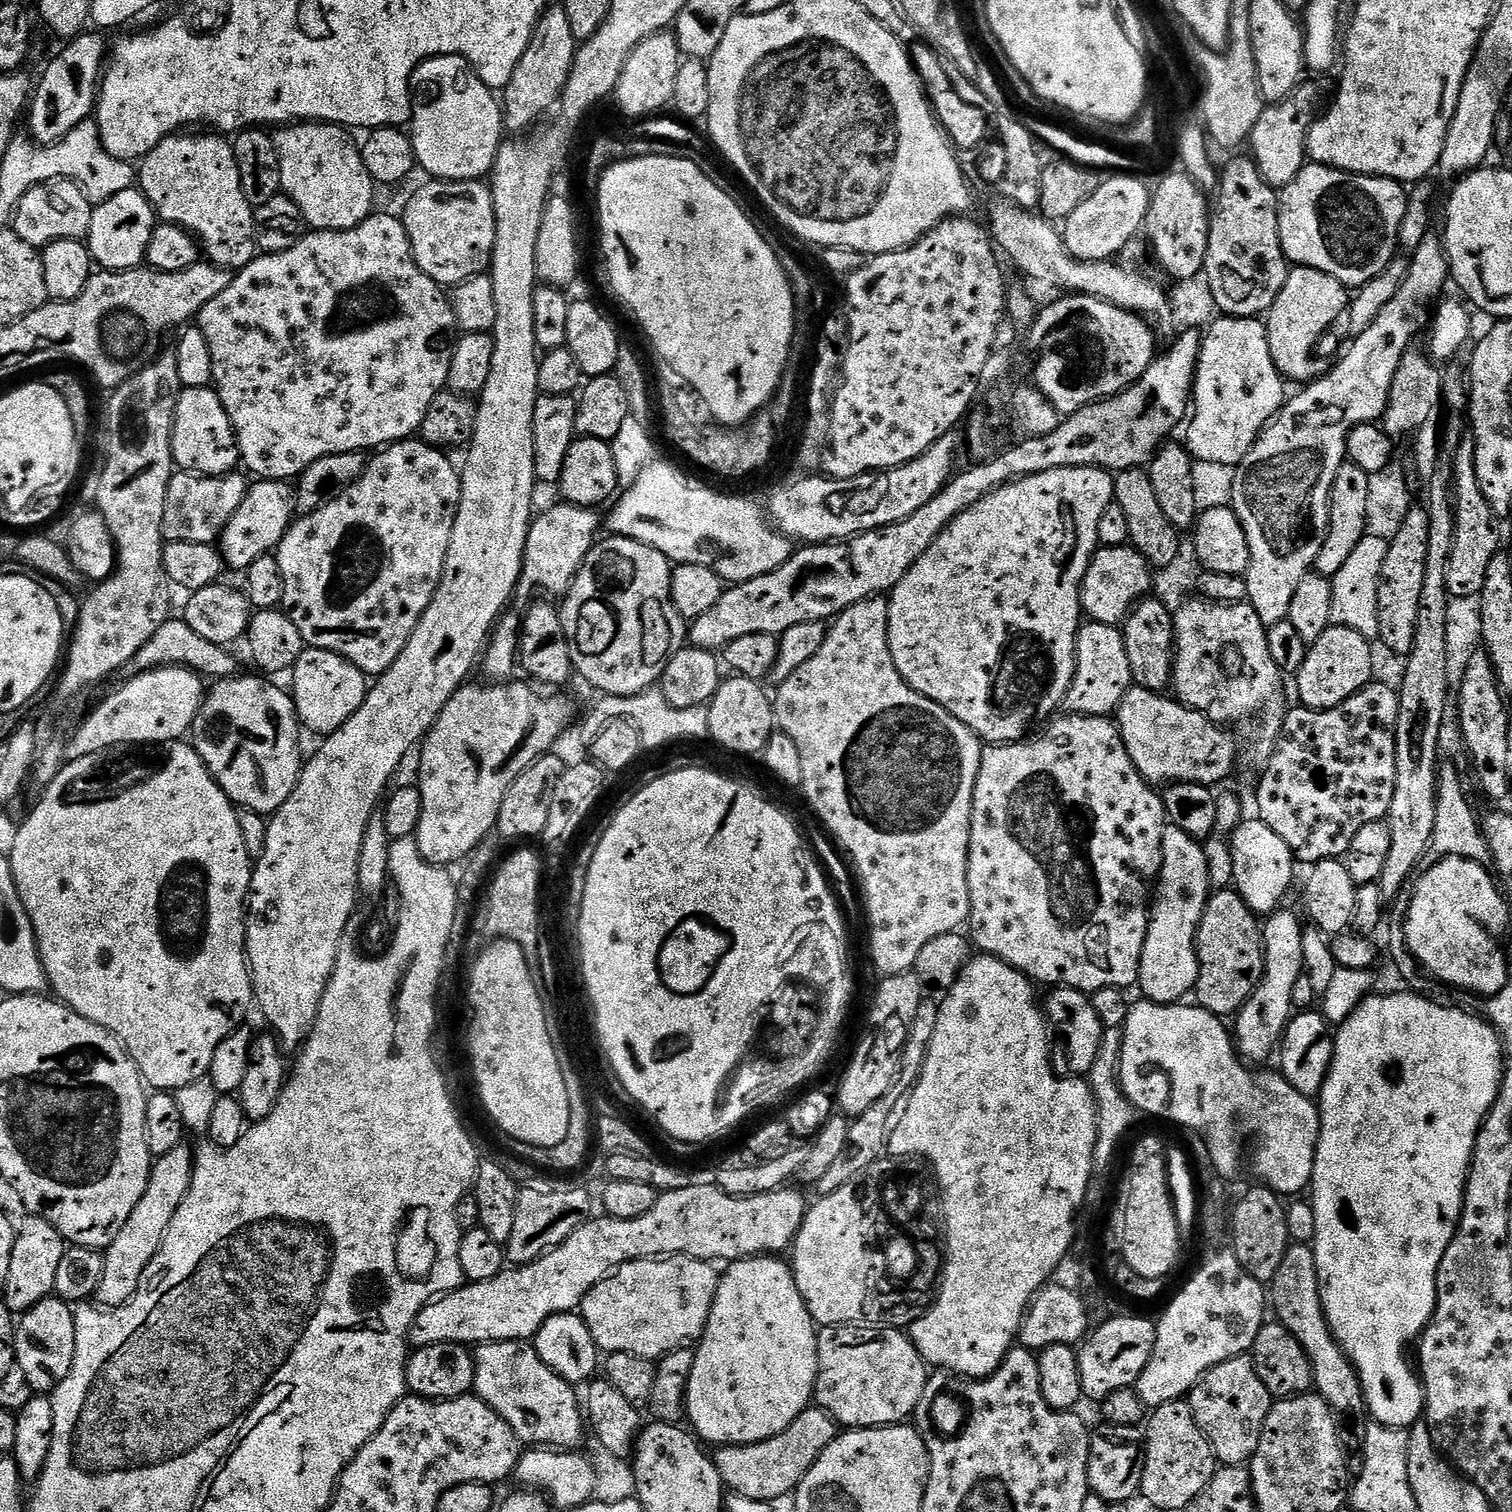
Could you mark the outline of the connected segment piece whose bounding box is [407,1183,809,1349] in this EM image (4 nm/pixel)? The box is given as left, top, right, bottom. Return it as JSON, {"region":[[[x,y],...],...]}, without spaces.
{"region":[[[715,1183],[702,1186],[686,1186],[682,1190],[659,1193],[654,1206],[638,1218],[614,1218],[605,1215],[604,1220],[589,1219],[581,1224],[566,1242],[546,1253],[542,1258],[523,1266],[508,1266],[494,1278],[486,1282],[465,1282],[458,1288],[445,1291],[428,1301],[427,1306],[414,1318],[408,1331],[407,1343],[413,1349],[434,1346],[435,1344],[463,1344],[479,1346],[497,1344],[503,1340],[528,1342],[535,1337],[536,1331],[544,1320],[557,1316],[559,1312],[579,1309],[581,1301],[592,1287],[612,1275],[622,1264],[631,1260],[650,1260],[690,1256],[694,1260],[731,1262],[745,1260],[748,1256],[784,1254],[796,1242],[796,1235],[802,1226],[809,1205],[804,1204],[804,1196],[795,1192],[792,1186],[763,1192],[757,1196],[731,1196]]]}

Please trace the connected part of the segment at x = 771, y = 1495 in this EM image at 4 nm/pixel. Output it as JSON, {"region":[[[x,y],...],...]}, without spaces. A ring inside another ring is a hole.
{"region":[[[809,1406],[805,1412],[798,1414],[794,1422],[782,1434],[766,1438],[753,1444],[729,1444],[715,1449],[716,1469],[725,1489],[742,1498],[758,1498],[777,1502],[783,1496],[791,1497],[802,1478],[818,1462],[822,1450],[834,1442],[838,1435],[838,1425],[832,1415],[820,1408]]]}

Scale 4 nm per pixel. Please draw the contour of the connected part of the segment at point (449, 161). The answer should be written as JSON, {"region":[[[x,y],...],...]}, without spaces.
{"region":[[[434,56],[431,60],[423,60],[421,64],[414,70],[412,75],[412,118],[410,121],[410,135],[412,137],[412,149],[416,155],[416,162],[419,171],[429,172],[429,177],[437,180],[480,180],[487,177],[492,171],[496,155],[500,149],[502,141],[506,136],[504,126],[504,113],[502,111],[501,101],[498,99],[497,93],[493,89],[487,88],[480,81],[480,77],[472,71],[471,64],[462,56]]]}

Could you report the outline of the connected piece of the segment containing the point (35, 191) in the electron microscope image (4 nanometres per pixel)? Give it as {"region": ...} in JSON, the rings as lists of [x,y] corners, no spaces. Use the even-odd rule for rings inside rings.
{"region":[[[52,180],[49,184],[34,186],[25,194],[16,207],[14,230],[22,242],[30,242],[37,250],[59,240],[84,240],[90,230],[93,207],[81,185],[70,180]]]}

